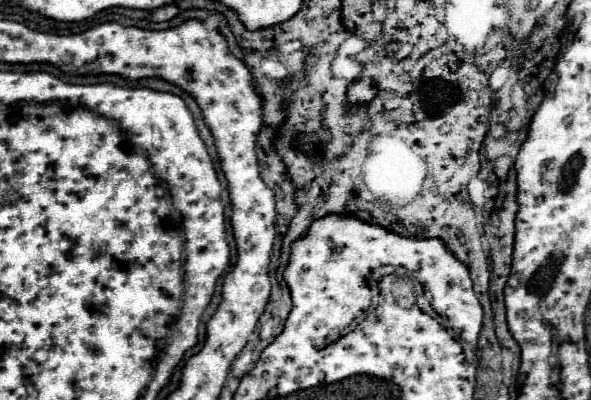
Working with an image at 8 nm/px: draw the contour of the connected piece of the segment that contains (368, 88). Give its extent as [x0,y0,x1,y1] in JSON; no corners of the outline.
[346,79,378,107]

